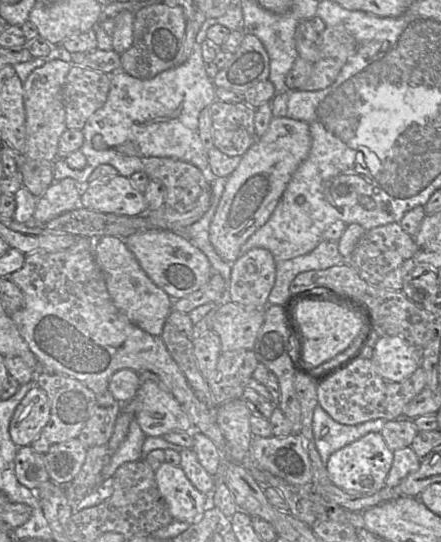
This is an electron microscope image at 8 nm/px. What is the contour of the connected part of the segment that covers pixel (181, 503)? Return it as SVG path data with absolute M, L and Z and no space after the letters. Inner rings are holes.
M168 463L161 464L155 470L155 480L158 490L165 500L169 512L174 520L194 523L207 509L213 508L212 490L204 494L197 490L179 466Z

